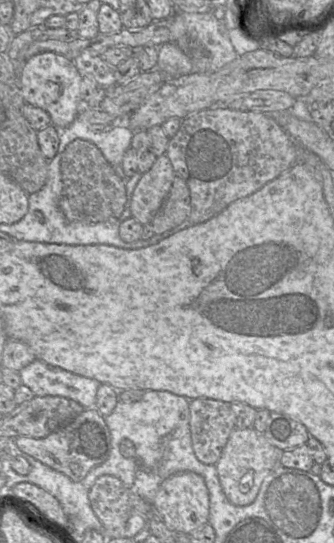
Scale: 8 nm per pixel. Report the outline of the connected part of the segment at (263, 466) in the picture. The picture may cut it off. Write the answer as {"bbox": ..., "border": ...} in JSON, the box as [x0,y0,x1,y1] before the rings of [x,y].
{"bbox":[215,427,278,505],"border":[[[253,427],[235,428],[215,464],[219,481],[227,499],[234,505],[249,505],[256,499],[264,479],[278,466],[273,446],[263,433]]]}

